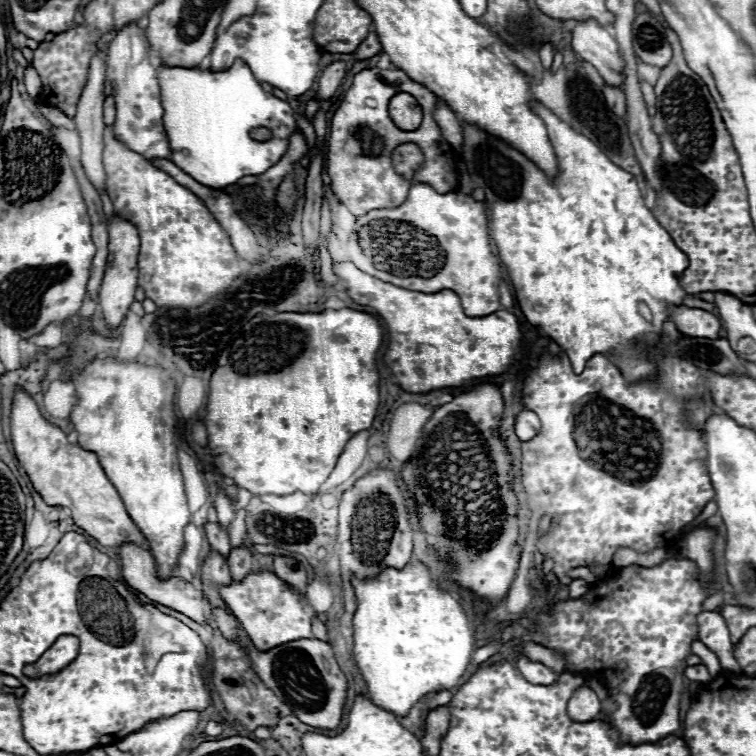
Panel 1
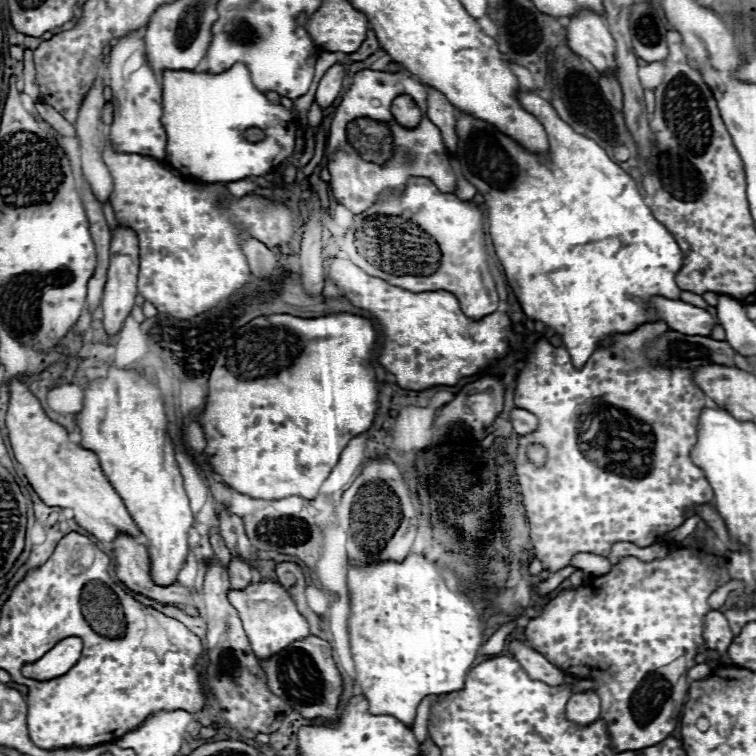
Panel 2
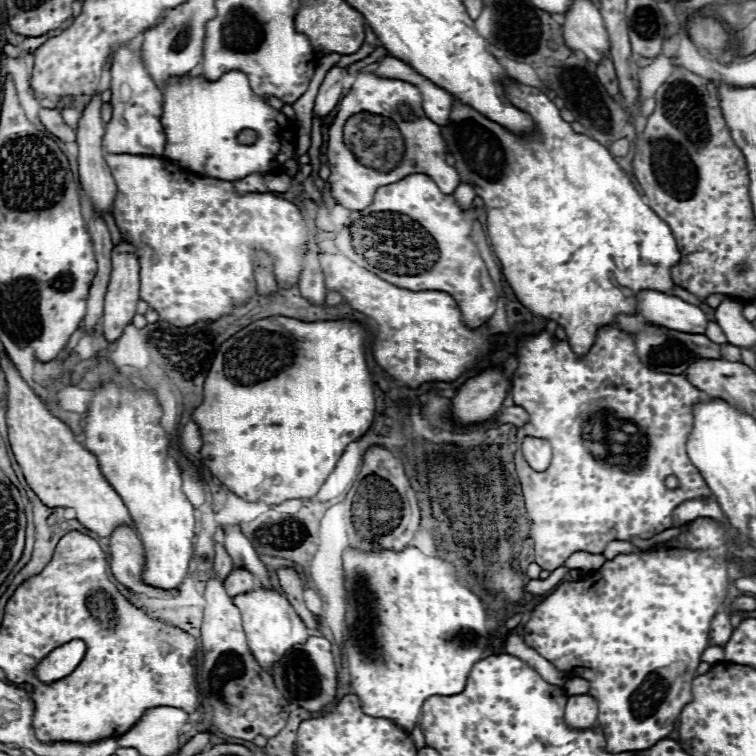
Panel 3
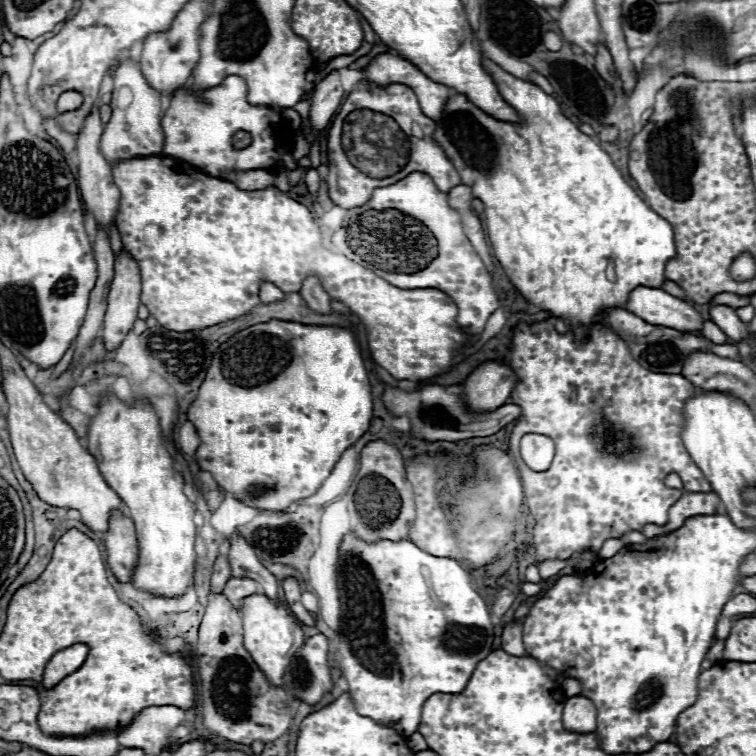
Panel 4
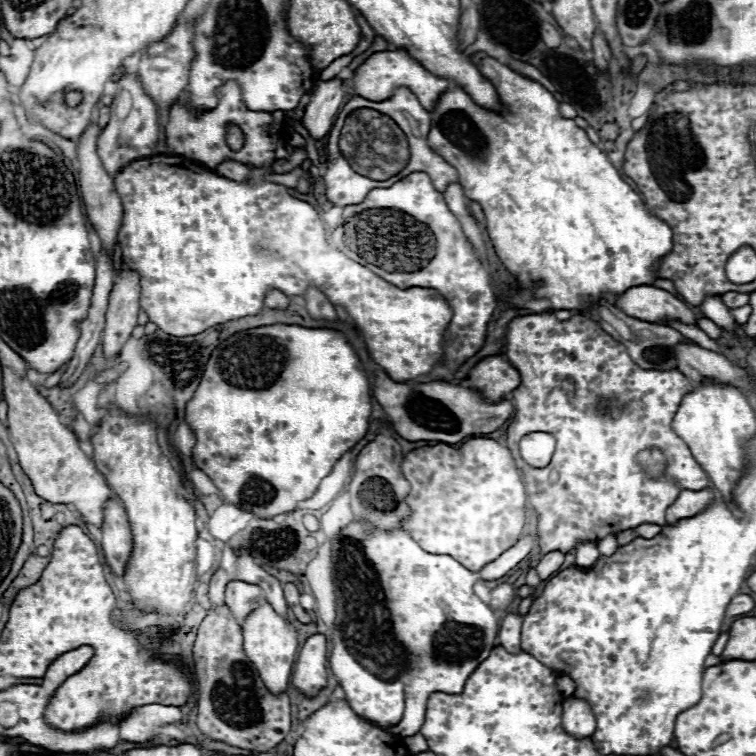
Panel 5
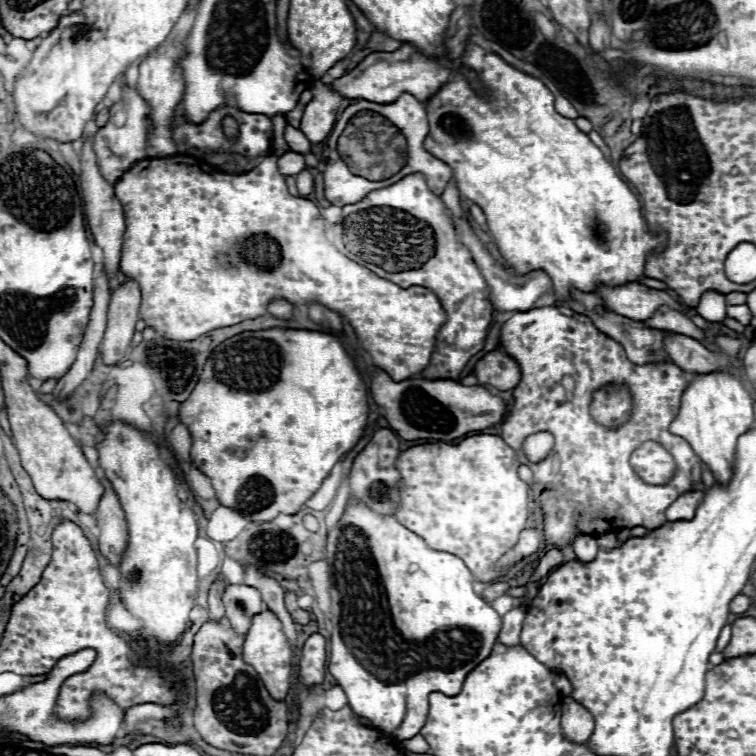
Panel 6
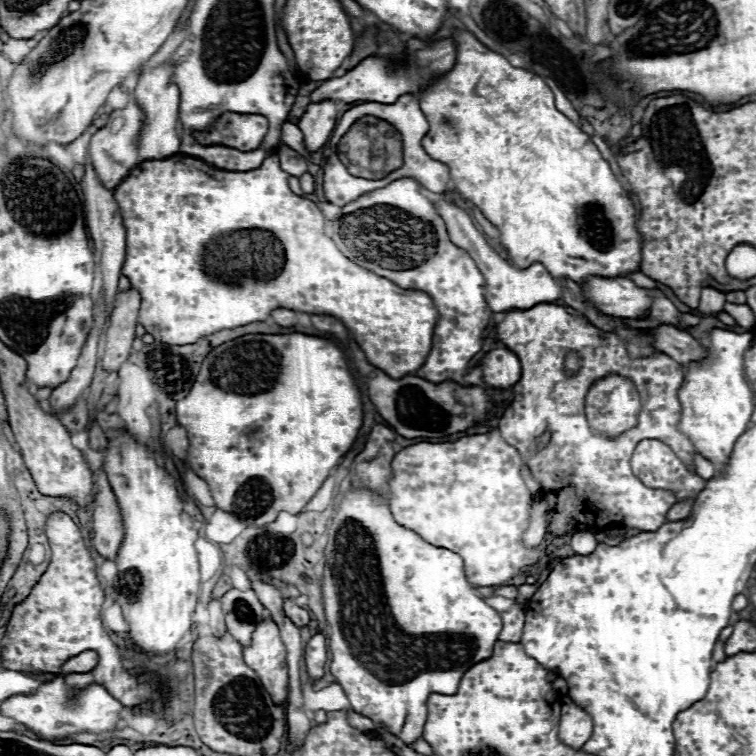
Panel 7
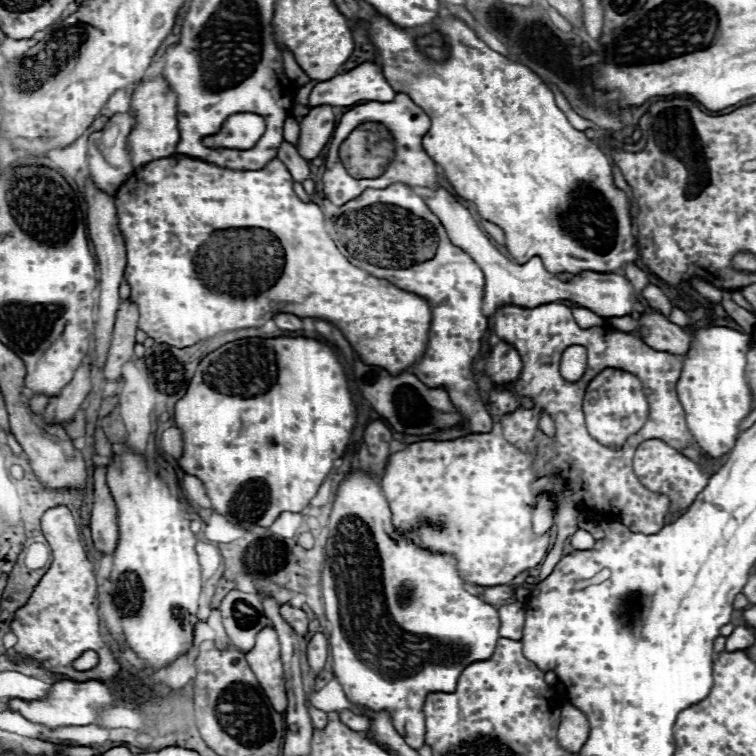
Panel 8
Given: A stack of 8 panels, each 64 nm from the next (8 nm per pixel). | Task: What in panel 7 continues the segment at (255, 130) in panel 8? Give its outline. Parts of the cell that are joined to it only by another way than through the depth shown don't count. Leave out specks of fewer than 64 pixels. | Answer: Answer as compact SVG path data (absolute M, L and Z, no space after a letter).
M222 114L212 128L196 132L202 146L228 146L242 152L256 150L268 132L268 120L260 114Z

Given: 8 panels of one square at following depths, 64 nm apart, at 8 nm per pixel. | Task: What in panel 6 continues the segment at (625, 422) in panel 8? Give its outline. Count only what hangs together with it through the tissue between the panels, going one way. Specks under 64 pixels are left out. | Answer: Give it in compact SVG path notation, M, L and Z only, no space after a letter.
M608 384L592 394L590 416L604 428L620 428L632 416L632 396L622 384Z

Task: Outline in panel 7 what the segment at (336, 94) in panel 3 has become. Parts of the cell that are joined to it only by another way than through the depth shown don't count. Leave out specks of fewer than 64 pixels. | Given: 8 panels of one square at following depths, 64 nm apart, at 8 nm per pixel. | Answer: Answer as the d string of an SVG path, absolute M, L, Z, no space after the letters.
M322 100L318 104L310 104L304 116L300 118L298 126L304 132L306 150L314 154L326 144L336 126L336 102Z

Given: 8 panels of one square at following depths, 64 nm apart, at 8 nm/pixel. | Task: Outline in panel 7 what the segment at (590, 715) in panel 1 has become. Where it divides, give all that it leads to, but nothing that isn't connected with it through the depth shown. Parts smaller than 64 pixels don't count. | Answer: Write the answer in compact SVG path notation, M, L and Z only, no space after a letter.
M564 698L558 736L566 746L574 750L582 748L584 742L592 736L592 718L570 698Z

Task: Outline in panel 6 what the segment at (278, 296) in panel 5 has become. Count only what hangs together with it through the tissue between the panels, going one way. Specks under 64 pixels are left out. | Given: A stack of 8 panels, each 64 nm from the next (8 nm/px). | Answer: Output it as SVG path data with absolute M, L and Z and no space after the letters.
M276 300L268 306L268 312L274 316L274 318L280 318L280 320L290 320L292 318L292 304L284 302L284 300Z

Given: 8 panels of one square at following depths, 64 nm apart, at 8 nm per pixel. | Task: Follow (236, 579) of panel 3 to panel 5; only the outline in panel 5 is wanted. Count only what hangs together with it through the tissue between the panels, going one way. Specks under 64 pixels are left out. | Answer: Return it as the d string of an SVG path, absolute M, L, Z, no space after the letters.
M240 580L228 582L226 586L226 606L230 608L234 620L238 620L238 624L246 622L246 616L250 616L250 612L262 602L262 590L256 584L246 584Z

